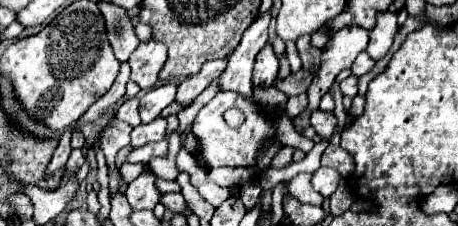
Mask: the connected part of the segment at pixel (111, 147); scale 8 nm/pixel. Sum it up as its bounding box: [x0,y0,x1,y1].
[101,120,131,194]

